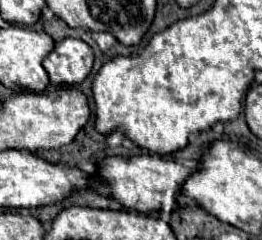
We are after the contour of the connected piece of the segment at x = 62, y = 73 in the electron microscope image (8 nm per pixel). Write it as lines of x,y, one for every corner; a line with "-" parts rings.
65,38
43,60
53,84
79,84
93,68
93,50
77,38

